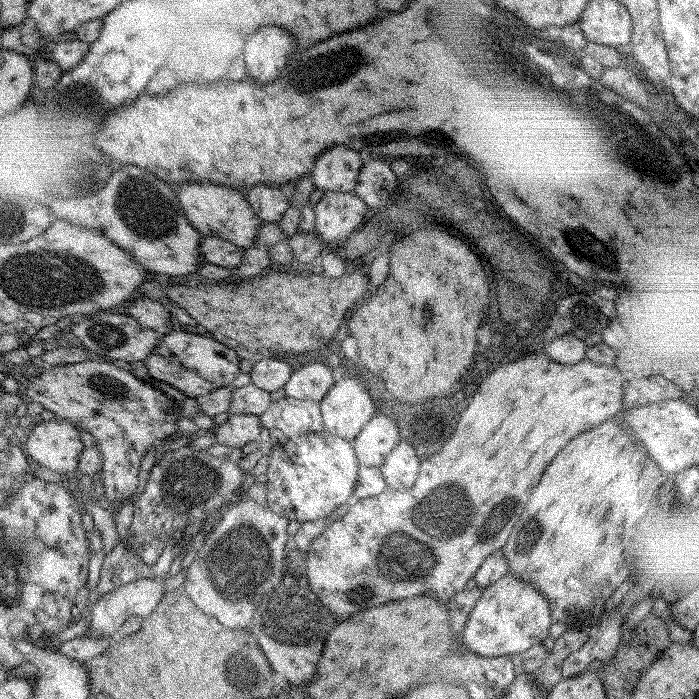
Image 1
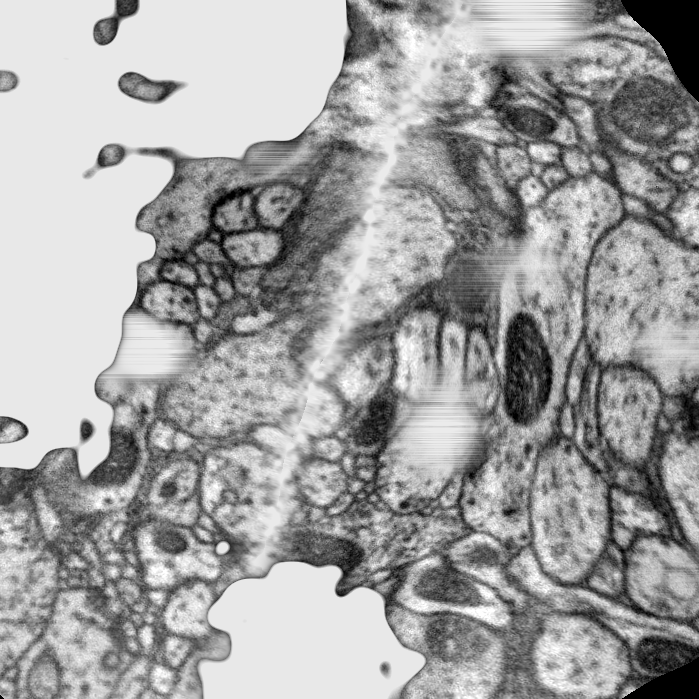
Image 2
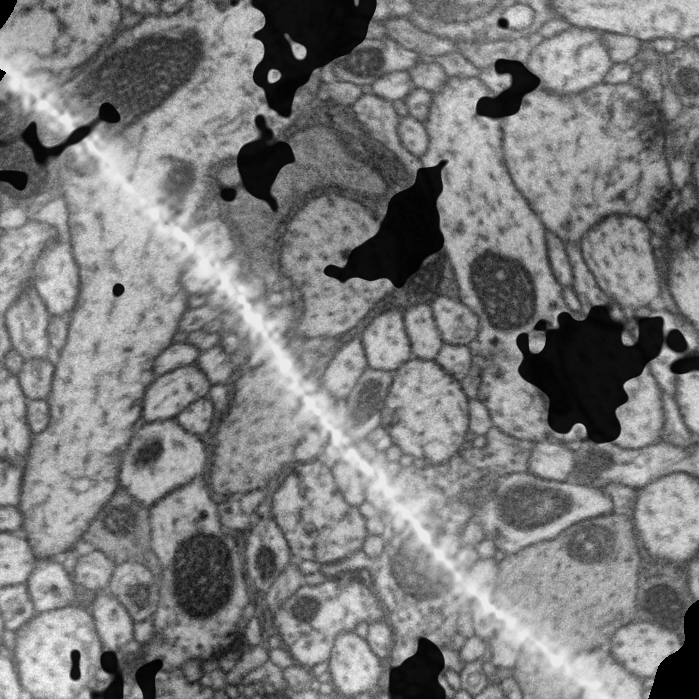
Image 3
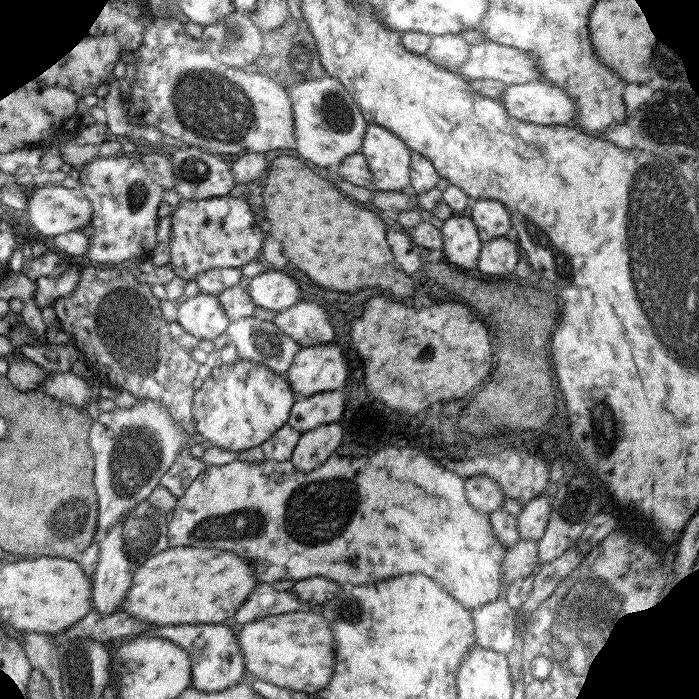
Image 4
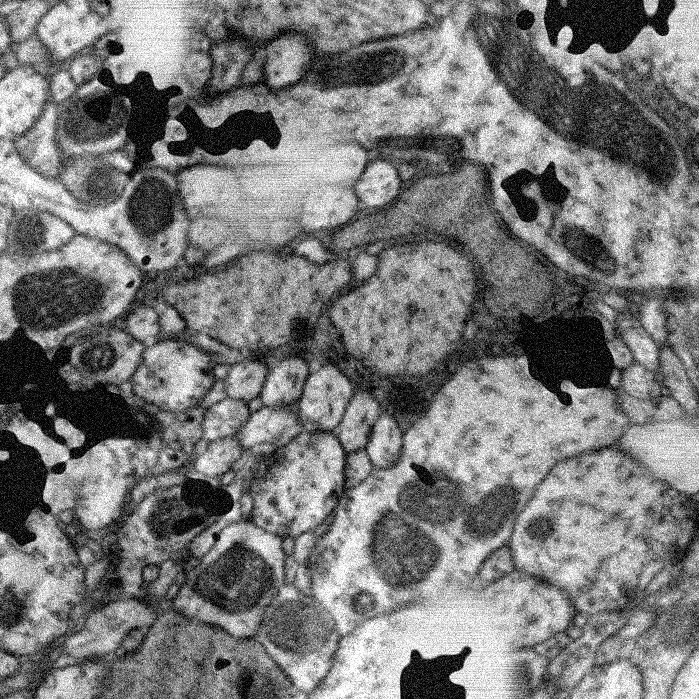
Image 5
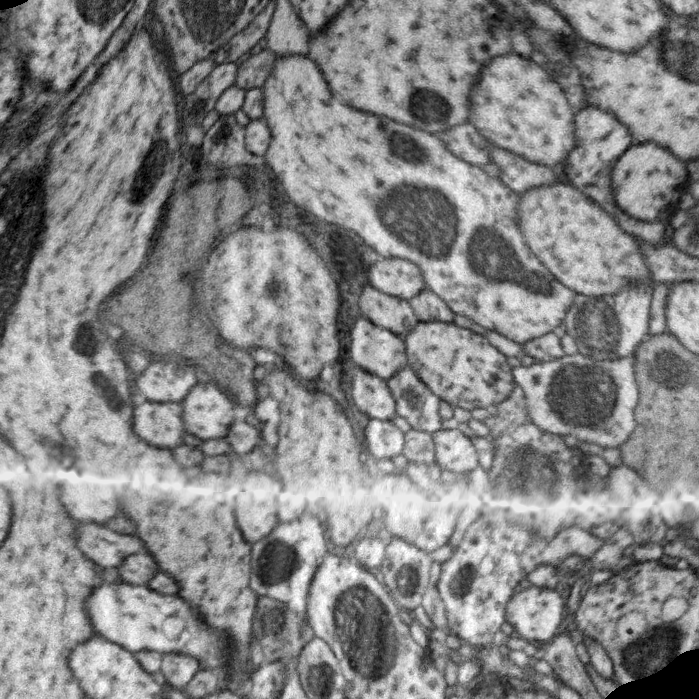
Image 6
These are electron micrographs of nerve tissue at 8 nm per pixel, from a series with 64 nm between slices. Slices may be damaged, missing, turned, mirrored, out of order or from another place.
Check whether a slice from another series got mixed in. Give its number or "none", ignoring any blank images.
none

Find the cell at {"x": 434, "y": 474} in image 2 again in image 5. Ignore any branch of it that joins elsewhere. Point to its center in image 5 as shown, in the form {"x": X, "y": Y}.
{"x": 294, "y": 491}

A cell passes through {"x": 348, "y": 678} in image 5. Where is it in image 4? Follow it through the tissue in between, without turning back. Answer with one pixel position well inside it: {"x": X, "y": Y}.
{"x": 178, "y": 586}

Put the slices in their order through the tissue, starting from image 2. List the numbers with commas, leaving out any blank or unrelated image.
2, 3, 4, 6, 1, 5

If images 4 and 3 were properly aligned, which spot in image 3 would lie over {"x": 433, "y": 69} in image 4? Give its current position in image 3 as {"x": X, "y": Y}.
{"x": 59, "y": 391}

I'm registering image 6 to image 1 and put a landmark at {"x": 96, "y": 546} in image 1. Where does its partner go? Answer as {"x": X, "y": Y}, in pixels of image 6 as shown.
{"x": 624, "y": 556}

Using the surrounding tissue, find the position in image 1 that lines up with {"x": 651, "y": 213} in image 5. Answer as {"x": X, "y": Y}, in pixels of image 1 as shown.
{"x": 663, "y": 228}

